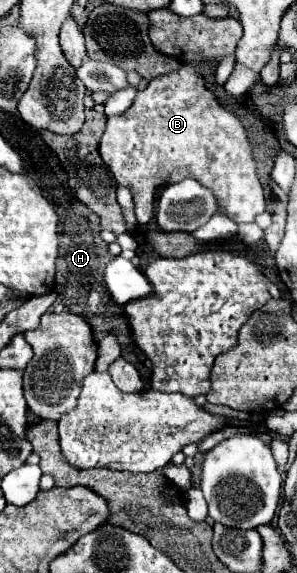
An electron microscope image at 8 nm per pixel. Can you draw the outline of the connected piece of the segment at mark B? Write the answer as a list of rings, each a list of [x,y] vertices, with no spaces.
[[[197,57],[189,63],[183,63],[177,71],[151,79],[143,91],[137,91],[137,97],[125,115],[113,115],[107,119],[107,129],[101,137],[99,153],[117,179],[117,185],[129,187],[135,201],[135,215],[139,225],[149,223],[153,217],[157,187],[171,185],[183,177],[191,177],[203,183],[203,187],[215,195],[217,207],[233,221],[255,221],[255,217],[265,211],[265,195],[257,177],[253,147],[247,139],[247,133],[241,121],[207,89],[201,75],[201,63],[203,59]]]

